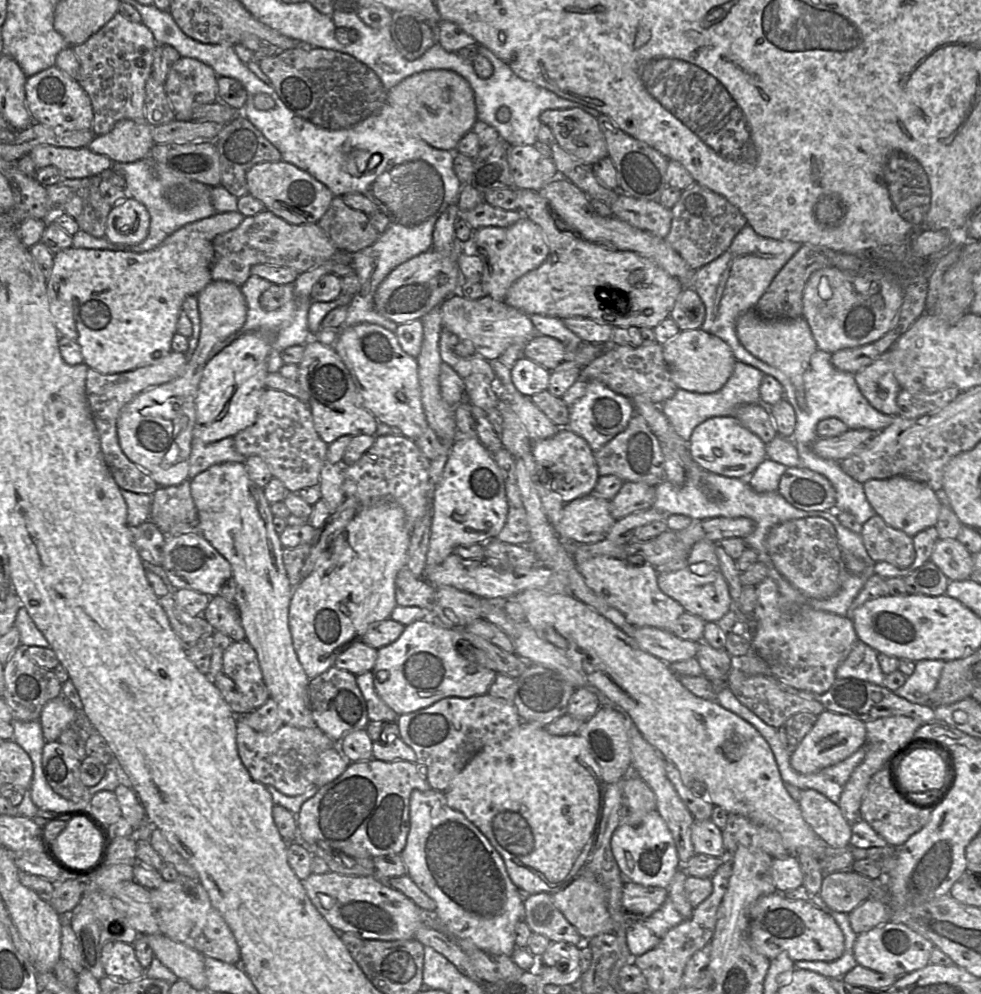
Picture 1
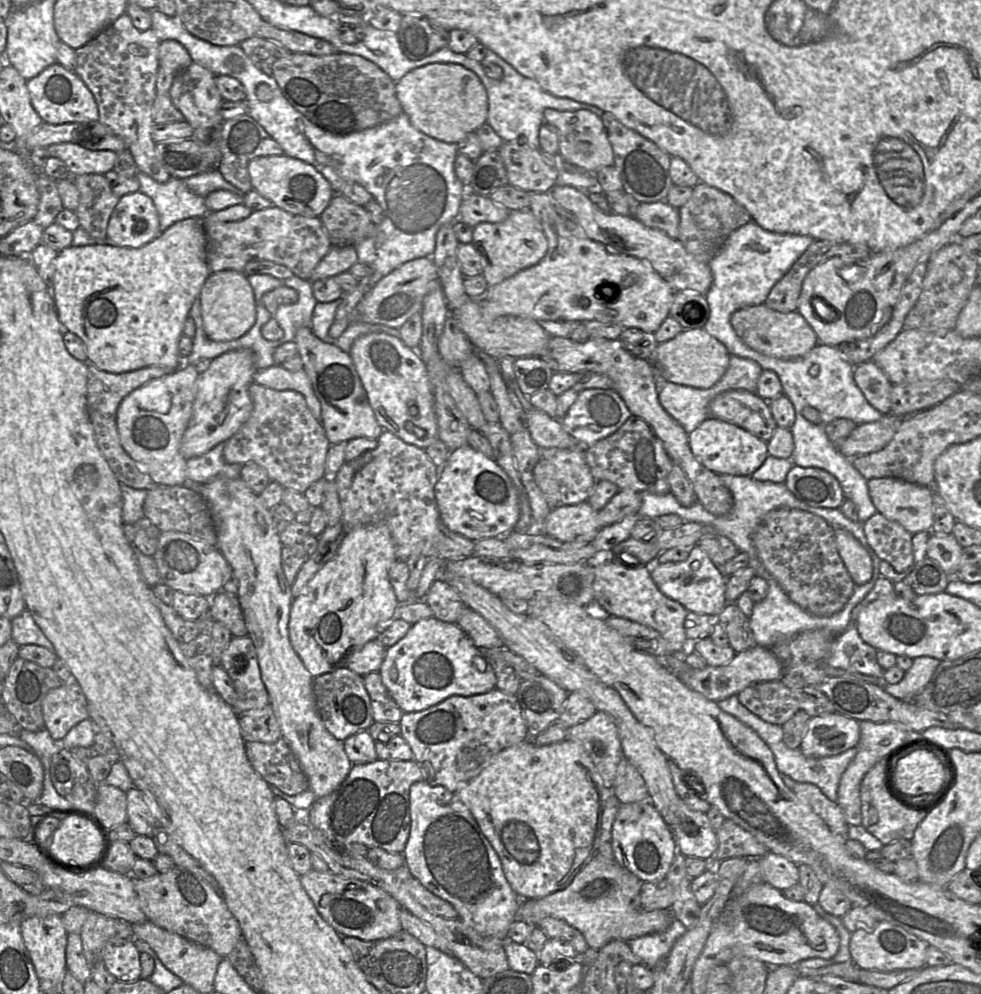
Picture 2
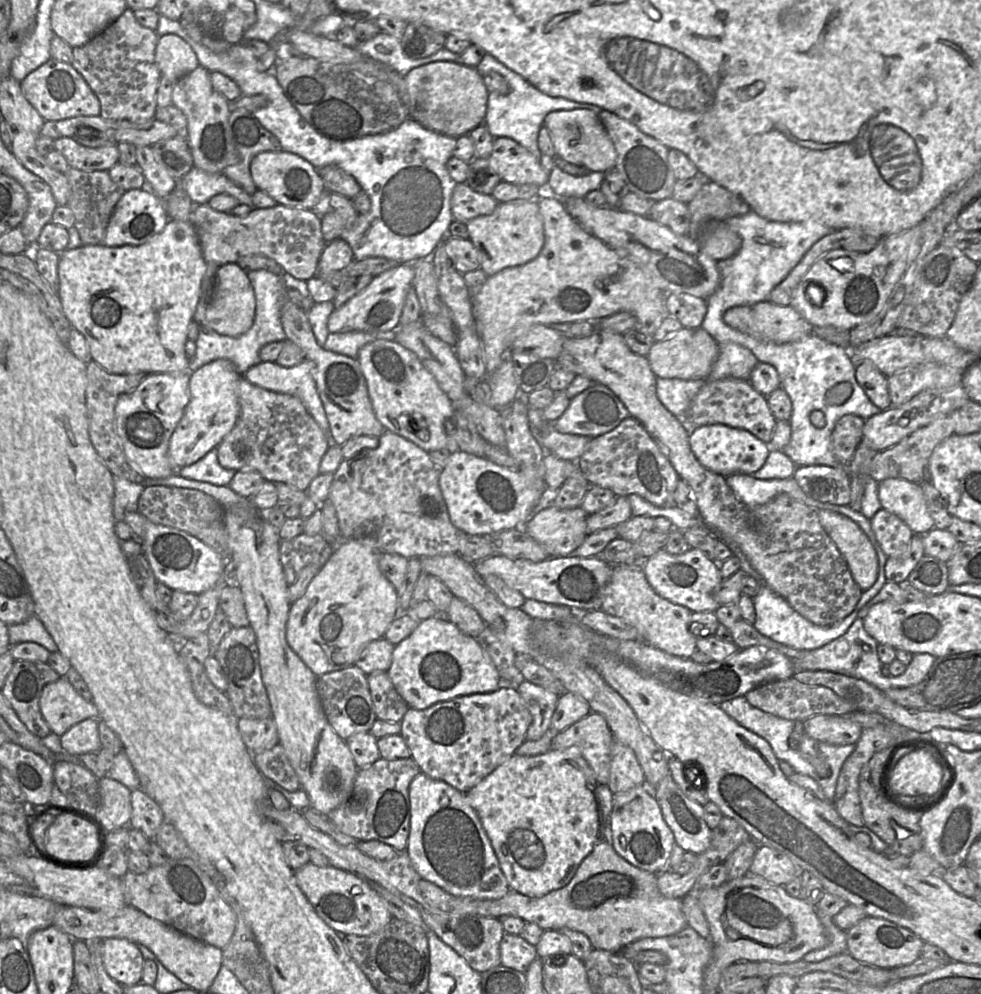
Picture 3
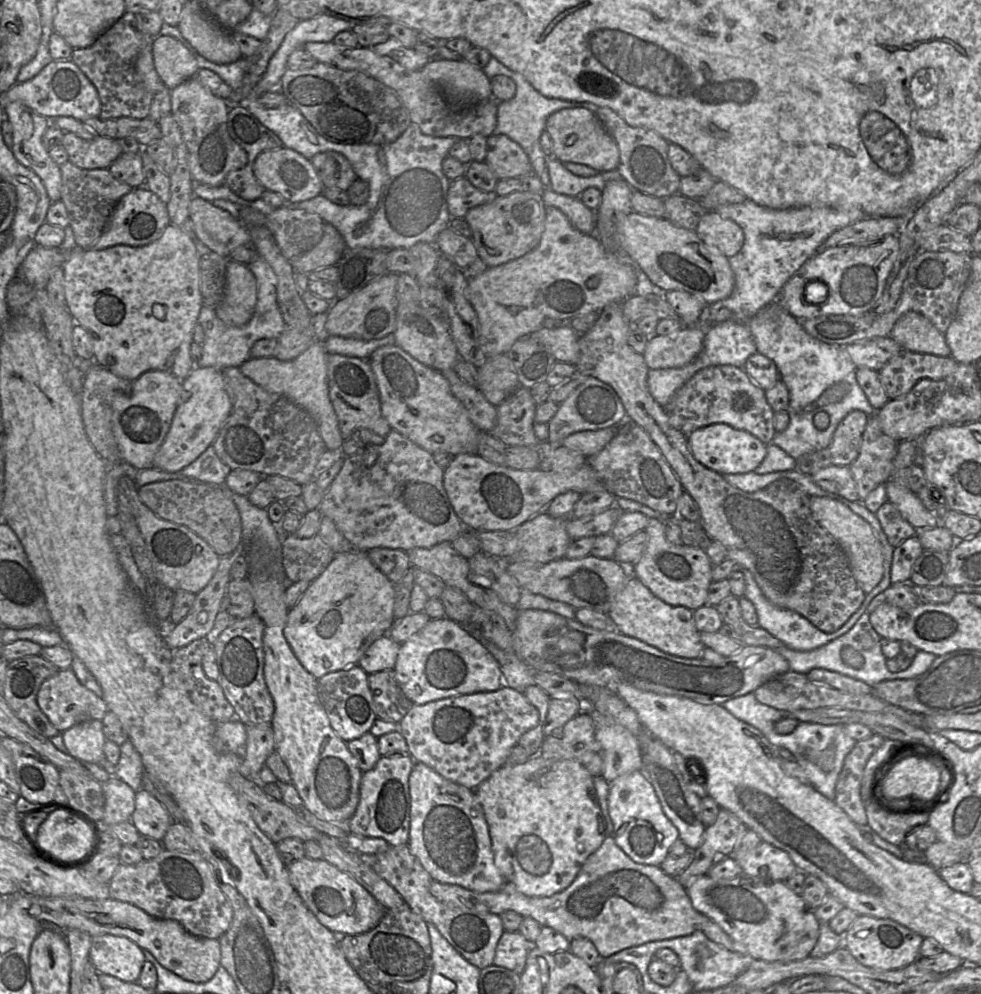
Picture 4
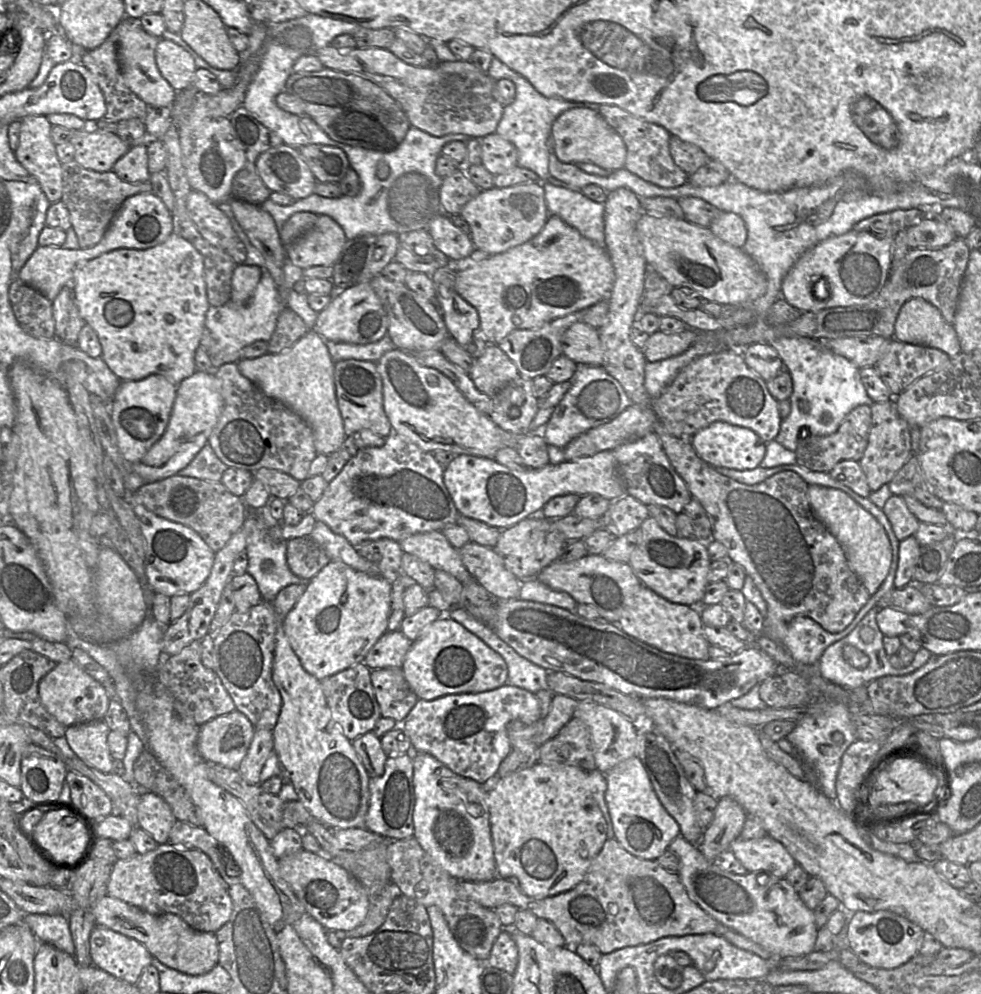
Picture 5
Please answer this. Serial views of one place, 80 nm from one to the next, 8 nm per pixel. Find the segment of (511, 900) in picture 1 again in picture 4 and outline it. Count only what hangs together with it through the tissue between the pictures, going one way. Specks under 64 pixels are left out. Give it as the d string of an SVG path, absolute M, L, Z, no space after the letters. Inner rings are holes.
M415 762L409 776L409 793L408 846L432 879L476 892L499 890L506 880L495 865L488 824L474 790L444 778L421 762Z

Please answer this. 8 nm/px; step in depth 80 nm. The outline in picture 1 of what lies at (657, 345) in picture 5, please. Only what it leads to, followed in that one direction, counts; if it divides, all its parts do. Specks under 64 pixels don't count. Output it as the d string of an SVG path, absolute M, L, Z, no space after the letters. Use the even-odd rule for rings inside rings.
M700 328L680 331L663 344L663 356L671 379L677 387L696 393L720 390L732 375L736 362L732 349L726 342Z

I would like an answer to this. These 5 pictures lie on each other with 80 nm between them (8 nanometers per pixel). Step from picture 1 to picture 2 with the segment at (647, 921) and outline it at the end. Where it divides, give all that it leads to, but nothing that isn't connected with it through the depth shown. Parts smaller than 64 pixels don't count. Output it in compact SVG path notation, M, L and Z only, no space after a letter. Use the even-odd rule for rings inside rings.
M676 918L664 931L647 934L628 941L631 951L642 959L642 964L650 969L667 957L675 942L687 931L682 922Z

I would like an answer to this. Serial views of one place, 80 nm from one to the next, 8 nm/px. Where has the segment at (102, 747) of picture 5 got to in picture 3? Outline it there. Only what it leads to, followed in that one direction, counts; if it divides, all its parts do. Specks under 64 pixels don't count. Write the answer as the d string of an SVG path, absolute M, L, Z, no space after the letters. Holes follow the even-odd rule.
M88 718L72 726L61 737L63 751L71 757L96 753L101 749L98 719Z

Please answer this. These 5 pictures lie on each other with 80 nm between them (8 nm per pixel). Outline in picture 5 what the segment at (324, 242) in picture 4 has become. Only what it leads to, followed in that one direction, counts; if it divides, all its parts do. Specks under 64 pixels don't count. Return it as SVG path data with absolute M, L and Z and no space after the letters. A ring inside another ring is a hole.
M318 216L315 226L286 247L287 258L302 270L333 266L347 239L331 217Z

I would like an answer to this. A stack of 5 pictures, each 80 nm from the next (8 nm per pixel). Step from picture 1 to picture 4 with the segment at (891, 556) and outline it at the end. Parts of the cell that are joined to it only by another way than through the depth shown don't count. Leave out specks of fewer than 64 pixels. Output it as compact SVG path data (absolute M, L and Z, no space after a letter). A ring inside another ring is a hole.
M886 501L875 514L889 544L894 548L918 532L889 501Z

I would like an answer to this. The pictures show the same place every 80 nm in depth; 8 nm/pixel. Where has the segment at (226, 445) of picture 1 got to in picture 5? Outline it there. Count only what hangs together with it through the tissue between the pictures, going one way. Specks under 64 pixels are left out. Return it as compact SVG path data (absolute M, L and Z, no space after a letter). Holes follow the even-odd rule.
M206 444L192 460L192 462L186 468L181 470L178 475L181 477L193 477L213 483L219 483L221 482L223 473L228 468L229 467L225 463L223 463L221 459L217 456L212 446Z

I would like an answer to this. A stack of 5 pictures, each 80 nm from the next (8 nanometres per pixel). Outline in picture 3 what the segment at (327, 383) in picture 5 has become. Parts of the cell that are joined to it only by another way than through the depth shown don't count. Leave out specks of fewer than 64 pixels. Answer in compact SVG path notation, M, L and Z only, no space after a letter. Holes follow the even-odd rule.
M304 359L300 364L286 368L276 362L261 361L244 376L252 384L266 390L299 398L332 444L329 422L314 381L314 362Z

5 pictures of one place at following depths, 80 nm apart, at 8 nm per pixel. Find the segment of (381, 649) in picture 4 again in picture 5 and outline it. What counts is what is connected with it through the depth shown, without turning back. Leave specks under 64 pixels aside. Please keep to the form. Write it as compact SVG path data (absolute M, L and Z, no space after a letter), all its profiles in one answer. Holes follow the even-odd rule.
M387 631L370 649L363 663L371 670L401 668L412 644L401 631Z

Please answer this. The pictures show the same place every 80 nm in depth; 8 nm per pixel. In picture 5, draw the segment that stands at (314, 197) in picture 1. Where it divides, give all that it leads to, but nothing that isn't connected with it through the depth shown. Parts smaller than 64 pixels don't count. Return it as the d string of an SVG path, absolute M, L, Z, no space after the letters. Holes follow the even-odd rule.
M281 144L261 153L256 172L271 192L286 194L296 200L314 193L317 183L297 148Z

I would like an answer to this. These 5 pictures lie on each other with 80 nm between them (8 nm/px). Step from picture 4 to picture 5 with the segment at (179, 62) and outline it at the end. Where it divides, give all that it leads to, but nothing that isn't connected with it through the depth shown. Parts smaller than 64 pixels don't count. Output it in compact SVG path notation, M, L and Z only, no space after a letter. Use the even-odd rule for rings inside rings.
M160 38L155 59L160 73L177 92L193 86L197 67L184 48L171 40Z

